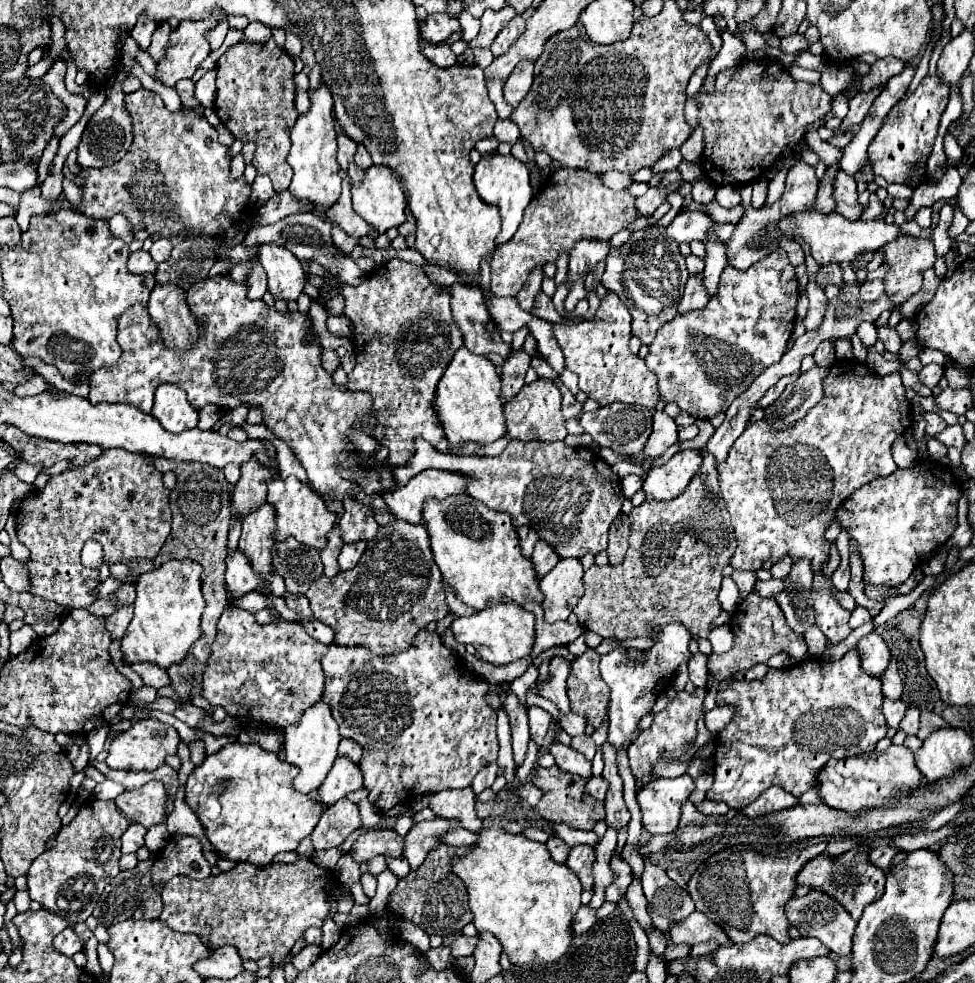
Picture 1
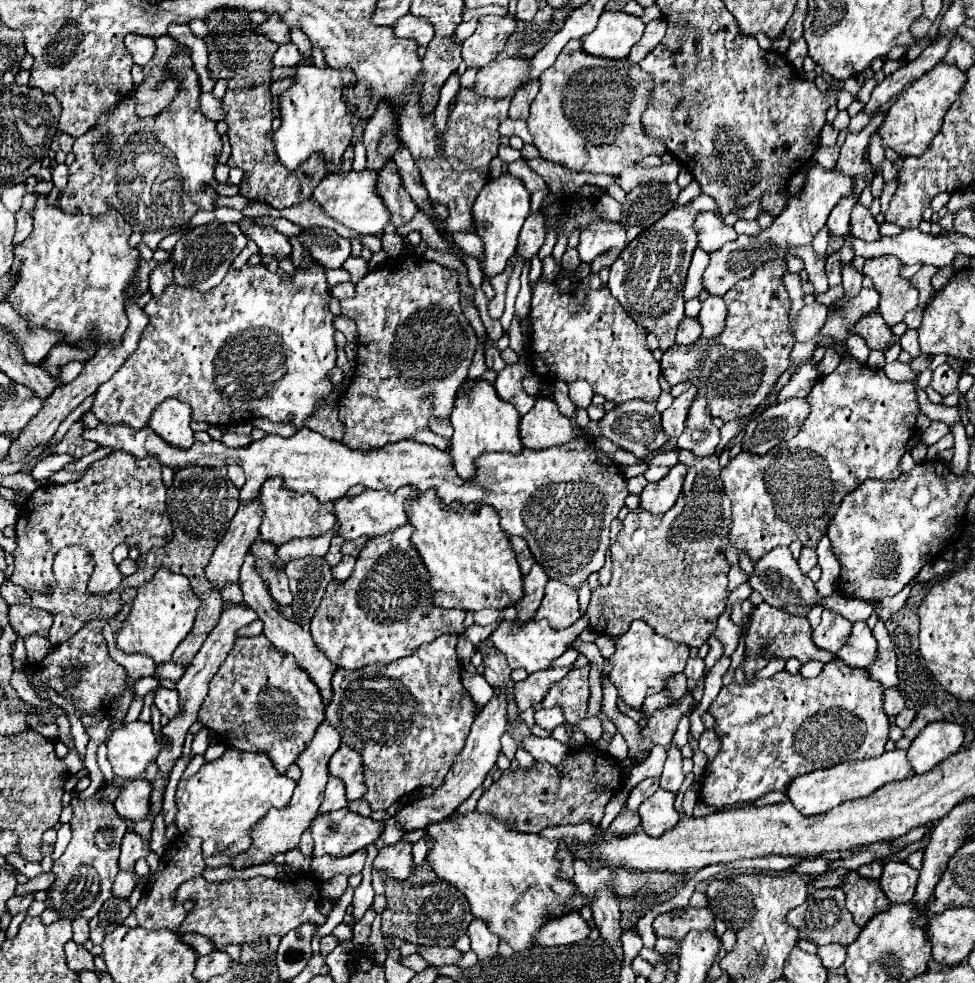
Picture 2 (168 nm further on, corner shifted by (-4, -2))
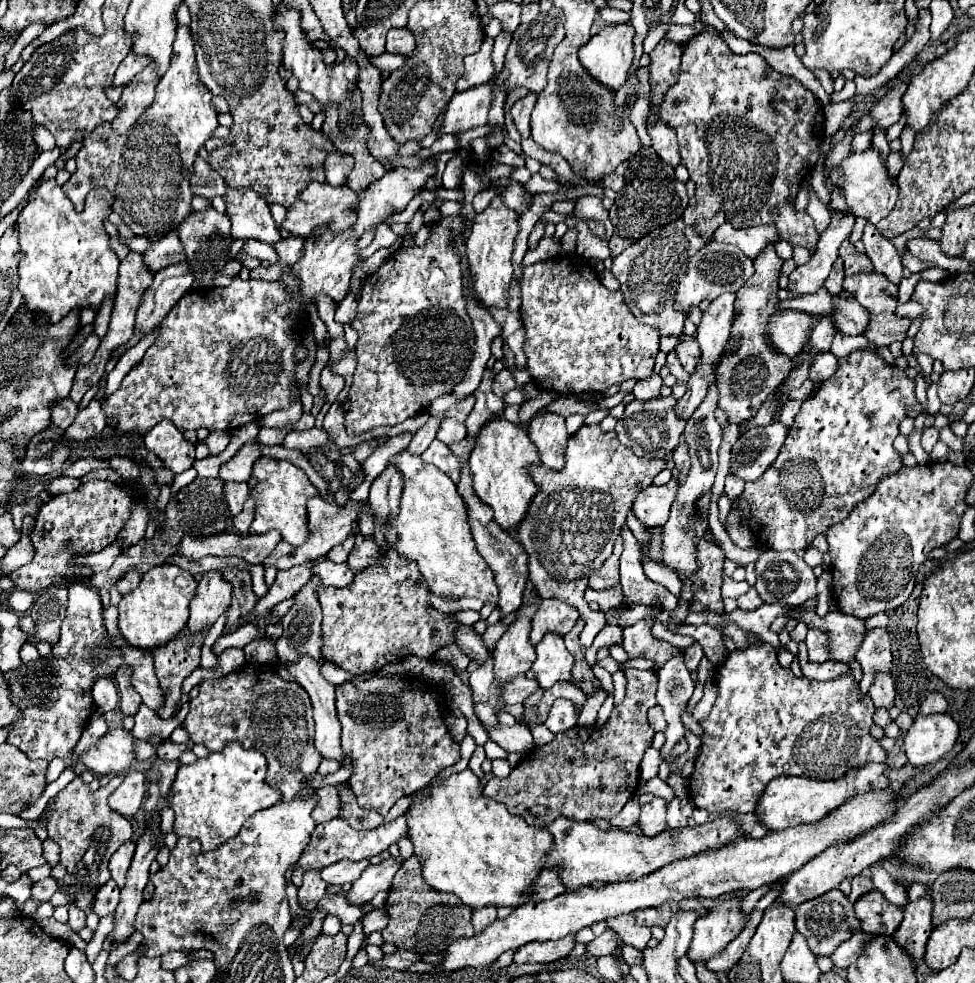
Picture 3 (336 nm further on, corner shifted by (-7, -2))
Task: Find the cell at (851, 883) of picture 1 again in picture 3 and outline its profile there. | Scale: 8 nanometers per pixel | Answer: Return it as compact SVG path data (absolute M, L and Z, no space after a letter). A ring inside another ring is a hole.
M871 891L855 903L861 929L871 935L893 935L903 921L903 907L891 905L883 893Z

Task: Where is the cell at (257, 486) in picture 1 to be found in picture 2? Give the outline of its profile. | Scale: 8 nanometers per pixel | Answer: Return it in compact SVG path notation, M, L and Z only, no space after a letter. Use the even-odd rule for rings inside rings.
M260 497L248 503L240 503L226 535L218 543L206 569L206 577L216 585L216 589L222 589L228 581L238 581L240 565L244 563L244 553L256 541L262 517L264 507L260 503Z

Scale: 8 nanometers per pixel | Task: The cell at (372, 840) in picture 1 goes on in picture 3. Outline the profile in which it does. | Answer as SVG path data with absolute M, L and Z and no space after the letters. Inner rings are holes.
M367 859L363 861L339 861L335 865L329 865L327 869L321 871L321 879L327 885L345 885L345 883L353 883L363 869L369 865Z

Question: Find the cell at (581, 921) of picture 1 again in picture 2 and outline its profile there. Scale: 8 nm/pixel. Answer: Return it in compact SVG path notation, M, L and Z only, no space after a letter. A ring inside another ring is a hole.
M568 913L566 917L548 921L548 925L544 925L540 935L536 937L536 945L542 945L542 947L570 945L586 939L588 933L590 933L590 927L580 917L580 913Z

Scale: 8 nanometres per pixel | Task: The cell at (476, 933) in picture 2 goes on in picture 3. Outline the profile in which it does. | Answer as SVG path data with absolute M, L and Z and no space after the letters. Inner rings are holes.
M487 905L483 909L473 911L473 927L475 927L475 933L483 931L495 919L497 919L497 907L493 907L493 905Z

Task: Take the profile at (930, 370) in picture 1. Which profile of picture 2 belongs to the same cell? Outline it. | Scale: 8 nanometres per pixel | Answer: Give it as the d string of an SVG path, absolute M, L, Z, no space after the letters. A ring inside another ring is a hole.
M948 363L940 365L938 369L934 369L934 375L932 375L932 389L938 391L940 395L948 395L952 391L956 391L956 383L958 383L958 371L954 371Z

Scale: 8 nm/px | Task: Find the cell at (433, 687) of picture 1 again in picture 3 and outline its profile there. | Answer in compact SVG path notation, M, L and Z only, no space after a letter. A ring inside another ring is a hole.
M371 677L367 681L353 679L351 683L343 683L337 687L337 717L341 721L341 743L343 751L351 757L353 773L349 785L355 791L355 797L361 807L373 809L379 815L387 815L387 811L395 805L397 799L405 795L413 795L425 789L441 769L451 767L459 761L459 745L453 743L449 731L443 723L441 711L445 709L445 701L441 695L435 697L435 689L427 685L417 685L413 689L405 683L403 677Z

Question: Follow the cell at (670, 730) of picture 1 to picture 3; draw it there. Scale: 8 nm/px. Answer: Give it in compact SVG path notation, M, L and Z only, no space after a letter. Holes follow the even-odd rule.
M659 705L651 707L647 711L647 719L649 719L649 725L655 729L655 731L665 731L667 729L667 721L665 721L665 715L663 715L663 709Z

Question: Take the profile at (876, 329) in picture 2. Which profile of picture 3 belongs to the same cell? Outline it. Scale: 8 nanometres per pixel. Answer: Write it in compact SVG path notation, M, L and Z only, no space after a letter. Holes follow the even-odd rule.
M839 297L835 301L831 319L837 331L841 331L843 335L863 335L863 329L867 329L867 311L859 307L855 299Z

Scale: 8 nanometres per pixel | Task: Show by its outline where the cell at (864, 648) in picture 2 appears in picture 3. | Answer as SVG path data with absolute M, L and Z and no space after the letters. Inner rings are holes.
M791 609L789 617L803 621L809 629L819 629L829 635L829 657L835 661L849 663L855 657L855 649L859 649L859 641L863 641L865 621L859 621L851 615L843 615L839 611L829 611L825 617L819 617L815 611Z

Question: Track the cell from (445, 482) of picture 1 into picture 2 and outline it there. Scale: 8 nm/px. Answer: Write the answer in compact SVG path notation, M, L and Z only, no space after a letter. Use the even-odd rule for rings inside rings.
M404 485L400 487L396 493L388 493L384 489L380 491L374 491L374 489L366 489L362 495L354 497L354 499L348 499L348 497L342 497L336 505L334 505L334 515L338 517L340 521L340 535L344 539L358 539L362 535L368 535L368 537L374 537L374 535L384 535L384 533L390 533L392 529L398 529L400 525L406 525L408 523L408 513L404 509L404 503L406 499L408 501L416 501L420 497L420 491L414 487L414 485Z

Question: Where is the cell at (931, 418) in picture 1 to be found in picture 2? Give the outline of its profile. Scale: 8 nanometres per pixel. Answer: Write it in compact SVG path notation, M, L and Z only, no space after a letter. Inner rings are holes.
M932 421L930 427L922 433L922 443L924 445L934 445L938 439L942 439L946 433L950 433L950 425L942 421Z

